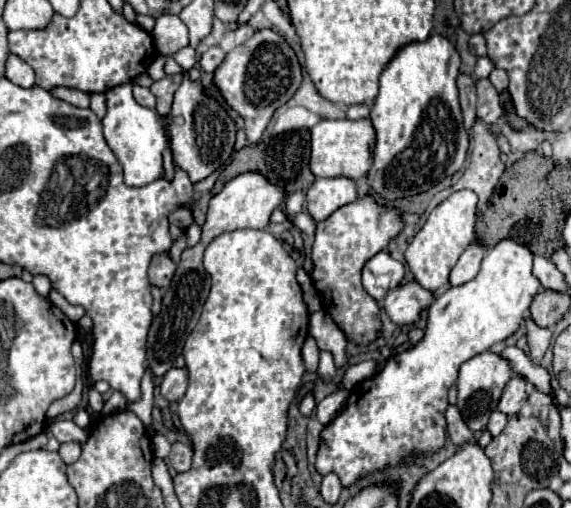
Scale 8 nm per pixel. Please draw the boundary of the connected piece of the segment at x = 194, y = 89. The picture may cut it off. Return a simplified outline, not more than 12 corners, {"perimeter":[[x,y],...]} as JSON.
{"perimeter":[[183,73],[163,125],[191,183],[223,167],[235,143],[227,111]]}

